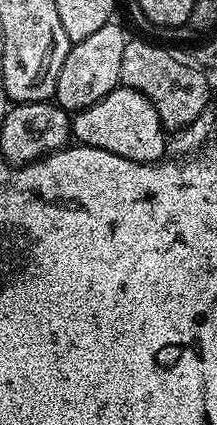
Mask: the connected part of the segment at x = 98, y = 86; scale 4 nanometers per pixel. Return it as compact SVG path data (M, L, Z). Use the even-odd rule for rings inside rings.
M111 22L100 26L100 30L84 38L84 42L71 44L64 58L64 66L60 66L60 78L56 78L53 99L58 107L75 114L100 102L110 91L119 87L122 84L120 62L124 59L127 39L128 33L118 25L118 22Z

